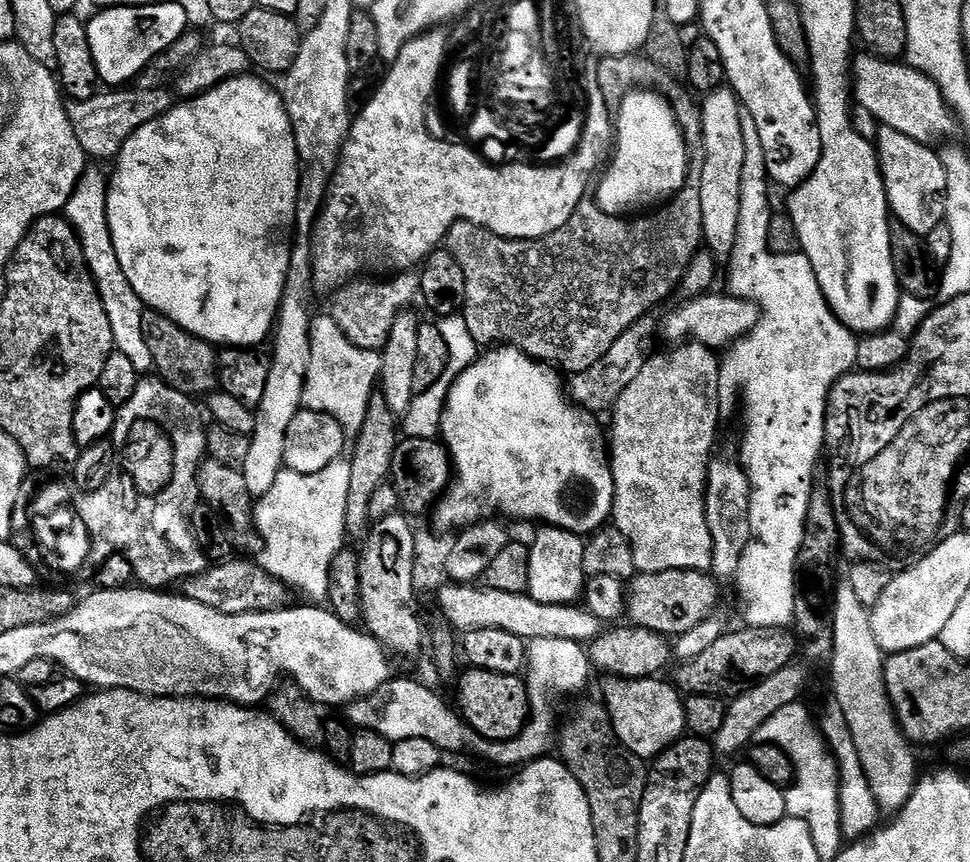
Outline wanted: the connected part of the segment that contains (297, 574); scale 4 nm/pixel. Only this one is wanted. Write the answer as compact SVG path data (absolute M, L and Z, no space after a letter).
M341 458L334 461L330 466L326 466L326 470L322 470L318 474L298 474L297 472L290 472L281 470L278 478L274 478L274 486L270 486L270 490L265 496L259 497L254 504L254 528L260 536L264 539L264 549L260 552L258 564L273 580L279 582L281 585L287 586L289 584L292 588L297 588L304 596L309 596L309 601L324 602L327 601L327 575L330 574L330 564L334 561L334 556L338 554L340 549L345 547L346 542L346 498L350 495L350 466L347 459Z

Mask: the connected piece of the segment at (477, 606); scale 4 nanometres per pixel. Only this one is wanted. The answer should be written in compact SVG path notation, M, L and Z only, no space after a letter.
M447 584L440 589L436 598L445 620L460 634L474 629L496 629L515 634L525 642L557 638L588 644L599 638L604 630L604 624L579 605L540 603L527 593L507 594L480 586Z

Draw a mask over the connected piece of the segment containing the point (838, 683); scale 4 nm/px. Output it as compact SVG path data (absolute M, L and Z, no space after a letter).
M847 582L841 583L842 586L837 590L836 596L834 592L834 599L830 604L830 619L832 621L832 633L834 634L834 650L832 651L832 658L830 661L830 669L832 668L832 693L831 695L838 702L839 706L842 708L842 712L846 716L846 723L850 726L850 733L853 734L854 745L857 747L858 756L862 762L862 769L865 770L866 781L870 784L870 790L873 791L873 796L877 800L877 806L881 813L895 814L903 808L904 803L912 797L912 791L916 789L918 783L918 771L916 772L916 756L912 751L914 751L913 745L910 743L907 736L905 736L903 730L900 729L900 724L896 721L896 712L892 708L891 702L888 700L888 691L884 685L884 662L886 659L885 653L880 651L878 643L876 643L874 638L874 631L871 629L871 618L869 616L869 609L865 607L862 602L858 600L854 590L851 588L850 584Z

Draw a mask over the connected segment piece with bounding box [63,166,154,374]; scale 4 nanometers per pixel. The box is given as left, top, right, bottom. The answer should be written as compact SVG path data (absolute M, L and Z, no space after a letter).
M92 166L85 167L82 178L78 178L78 186L74 186L74 194L70 194L68 205L64 207L63 215L80 240L84 251L84 260L88 264L96 282L96 289L104 303L103 317L106 321L107 331L114 334L116 343L115 351L126 354L134 365L134 370L142 374L153 371L152 355L150 346L146 346L146 334L142 330L145 306L134 294L134 286L122 274L122 262L118 262L118 254L114 250L114 238L110 234L110 222L108 221L108 185L109 177L104 176L98 169Z

